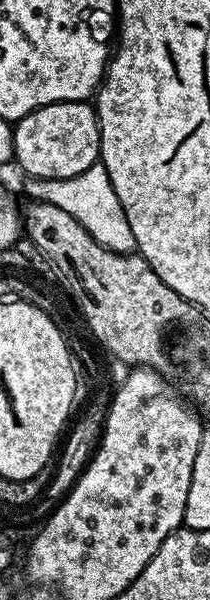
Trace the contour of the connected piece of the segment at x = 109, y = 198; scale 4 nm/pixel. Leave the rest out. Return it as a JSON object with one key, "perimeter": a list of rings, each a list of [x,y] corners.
{"perimeter":[[[99,160],[77,176],[67,178],[37,178],[26,175],[21,188],[26,199],[30,201],[46,201],[55,204],[73,216],[81,227],[90,232],[92,238],[103,244],[109,251],[117,254],[130,254],[136,251],[134,232],[127,221],[127,214],[119,203],[115,188],[111,187],[110,177],[107,176],[106,166]]]}

